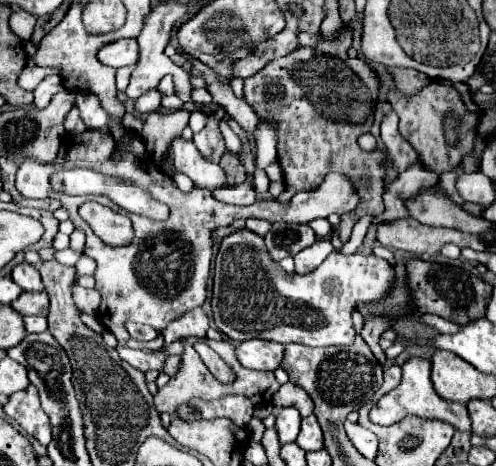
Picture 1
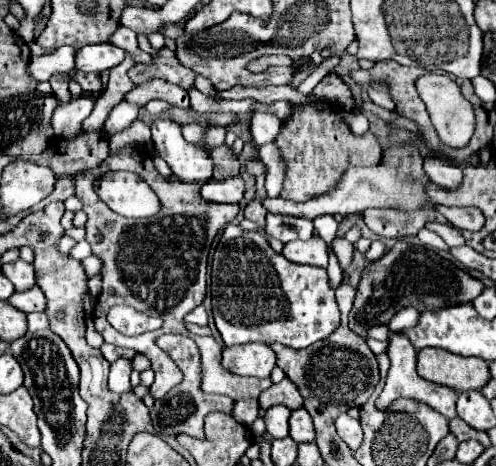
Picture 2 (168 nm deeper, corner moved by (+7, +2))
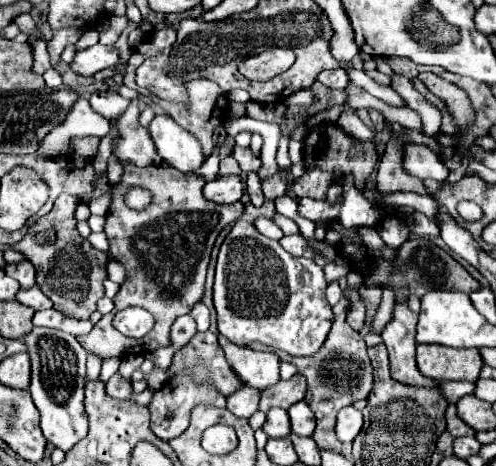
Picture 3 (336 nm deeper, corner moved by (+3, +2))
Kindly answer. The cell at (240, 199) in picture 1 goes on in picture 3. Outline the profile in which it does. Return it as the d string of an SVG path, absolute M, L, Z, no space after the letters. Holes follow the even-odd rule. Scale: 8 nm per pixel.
M219 176L205 184L203 194L217 204L233 204L243 196L243 184L239 176Z

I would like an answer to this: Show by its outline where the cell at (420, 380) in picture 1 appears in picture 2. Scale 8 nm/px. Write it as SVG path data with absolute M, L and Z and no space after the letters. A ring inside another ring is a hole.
M391 334L391 336L389 336L387 354L389 354L389 360L391 360L391 368L389 368L389 374L387 374L385 388L383 388L383 392L381 392L379 398L377 398L377 410L387 410L389 404L393 404L393 400L411 398L411 400L423 402L423 404L427 404L429 408L441 412L441 414L443 414L445 418L449 418L449 420L457 416L457 408L455 408L457 392L451 390L451 388L447 388L447 386L439 386L439 384L433 384L433 382L427 382L427 380L423 380L423 378L417 374L417 370L415 370L417 350L413 348L413 344L411 344L403 334Z

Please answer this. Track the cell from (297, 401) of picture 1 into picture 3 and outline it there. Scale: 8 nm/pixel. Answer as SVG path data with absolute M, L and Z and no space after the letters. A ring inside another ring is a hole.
M295 374L291 380L279 380L275 386L261 392L259 410L267 412L273 406L287 410L289 406L305 398L305 390L307 390L307 380L301 374Z

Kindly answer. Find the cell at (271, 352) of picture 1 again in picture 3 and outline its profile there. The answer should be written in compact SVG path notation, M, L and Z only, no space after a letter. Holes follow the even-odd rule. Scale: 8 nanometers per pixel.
M219 334L219 344L233 372L243 384L265 390L279 382L279 358L273 352L255 352L245 346L237 346Z

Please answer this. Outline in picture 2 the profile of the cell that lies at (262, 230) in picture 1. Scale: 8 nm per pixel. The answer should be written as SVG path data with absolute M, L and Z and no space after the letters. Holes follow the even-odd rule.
M251 200L251 202L243 208L243 214L245 214L245 218L247 218L247 220L253 220L253 222L259 226L259 232L263 232L267 210L261 206L261 202L259 202L259 200Z

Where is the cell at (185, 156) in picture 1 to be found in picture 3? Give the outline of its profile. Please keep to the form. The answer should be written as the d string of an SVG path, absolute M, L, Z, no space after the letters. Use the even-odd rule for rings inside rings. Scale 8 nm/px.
M167 114L155 116L147 130L155 142L157 154L173 168L181 172L193 172L205 162L201 144Z

